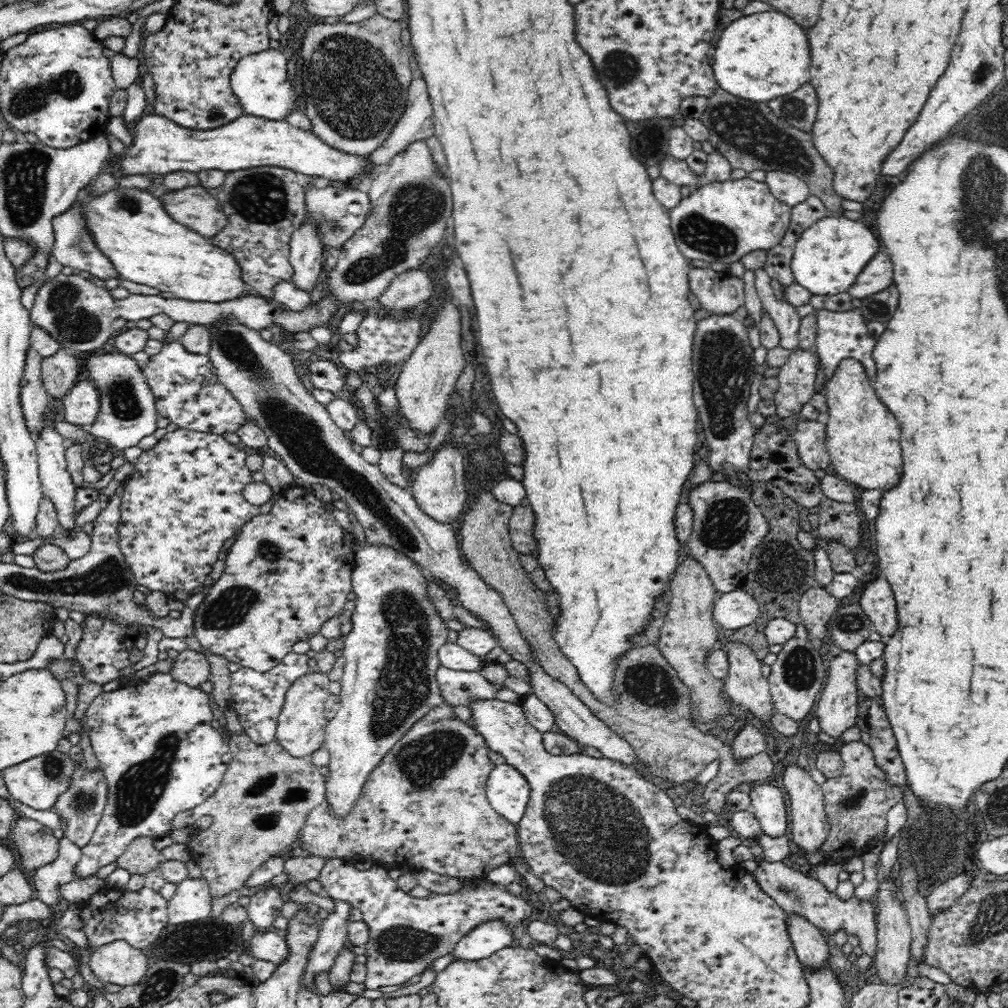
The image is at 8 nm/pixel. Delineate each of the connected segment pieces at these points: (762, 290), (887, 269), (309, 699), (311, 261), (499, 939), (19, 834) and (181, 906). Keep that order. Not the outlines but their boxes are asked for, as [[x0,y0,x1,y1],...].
[[755,267,802,351],[848,252,892,299],[275,671,331,758],[290,220,322,292],[453,918,515,960],[12,815,59,874],[167,877,212,925]]

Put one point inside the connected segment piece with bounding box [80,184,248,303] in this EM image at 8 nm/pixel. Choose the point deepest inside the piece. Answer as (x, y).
(146, 245)

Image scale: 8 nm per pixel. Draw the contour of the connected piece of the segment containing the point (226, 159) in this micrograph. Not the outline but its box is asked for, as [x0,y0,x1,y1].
[108,113,373,181]

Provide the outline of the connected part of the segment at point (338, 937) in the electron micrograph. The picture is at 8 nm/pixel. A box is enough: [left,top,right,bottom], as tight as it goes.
[302,900,352,996]

